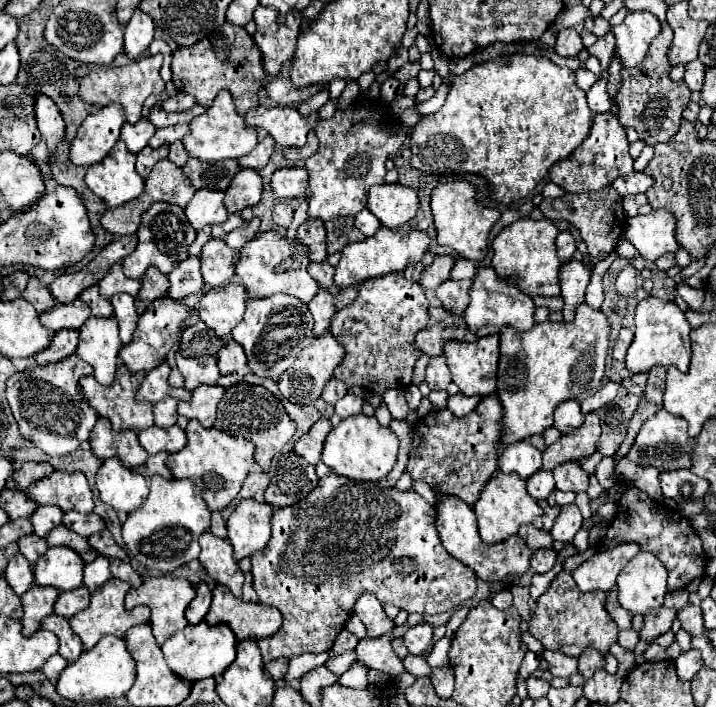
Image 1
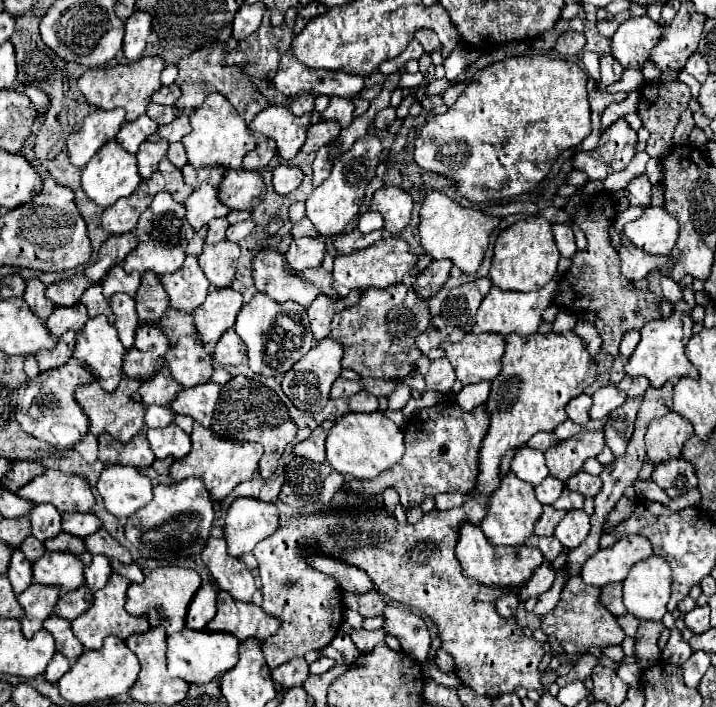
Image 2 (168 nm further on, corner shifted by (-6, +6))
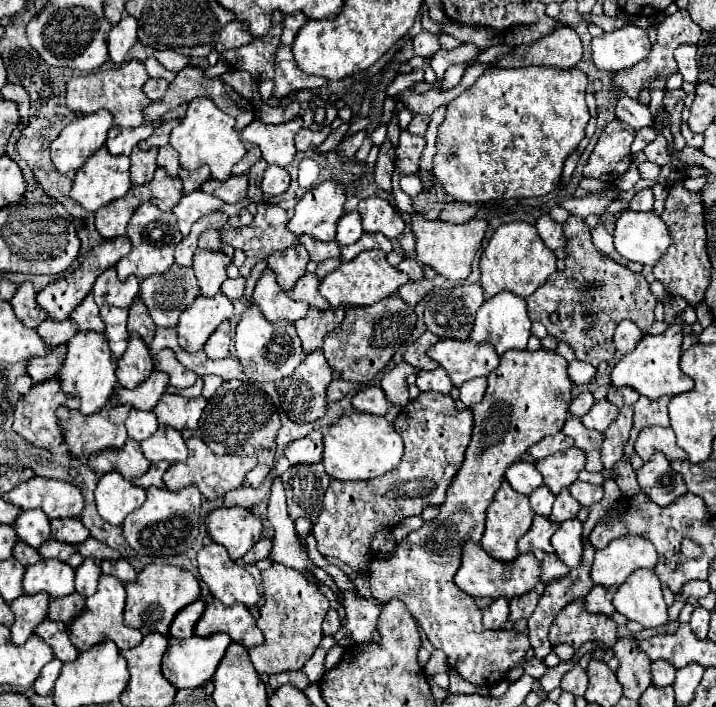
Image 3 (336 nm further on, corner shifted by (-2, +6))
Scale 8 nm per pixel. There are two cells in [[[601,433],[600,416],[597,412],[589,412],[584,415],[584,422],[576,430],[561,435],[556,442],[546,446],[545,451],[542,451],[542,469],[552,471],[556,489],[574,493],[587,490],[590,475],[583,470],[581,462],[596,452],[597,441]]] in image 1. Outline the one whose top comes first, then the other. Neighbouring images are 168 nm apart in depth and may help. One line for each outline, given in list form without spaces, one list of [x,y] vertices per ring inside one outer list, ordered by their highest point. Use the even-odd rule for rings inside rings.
[[[597,412],[584,415],[584,422],[569,434],[563,434],[556,442],[542,451],[542,469],[552,471],[559,464],[571,460],[585,460],[596,452],[602,428]]]
[[[580,461],[563,462],[556,466],[552,473],[556,489],[578,493],[588,488],[590,475],[583,470]]]

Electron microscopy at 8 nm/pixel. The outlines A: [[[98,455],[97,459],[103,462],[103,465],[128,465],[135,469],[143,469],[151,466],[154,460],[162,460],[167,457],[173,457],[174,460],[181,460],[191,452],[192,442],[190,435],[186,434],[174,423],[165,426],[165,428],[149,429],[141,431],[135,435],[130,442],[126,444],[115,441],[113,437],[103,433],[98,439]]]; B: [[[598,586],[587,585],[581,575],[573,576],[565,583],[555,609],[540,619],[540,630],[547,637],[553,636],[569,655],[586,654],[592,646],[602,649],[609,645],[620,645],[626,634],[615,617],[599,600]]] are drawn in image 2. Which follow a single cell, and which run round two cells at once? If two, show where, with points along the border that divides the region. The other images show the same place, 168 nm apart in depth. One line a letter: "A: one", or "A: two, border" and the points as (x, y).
A: two, border (145, 431), (151, 453), (156, 459)
B: one

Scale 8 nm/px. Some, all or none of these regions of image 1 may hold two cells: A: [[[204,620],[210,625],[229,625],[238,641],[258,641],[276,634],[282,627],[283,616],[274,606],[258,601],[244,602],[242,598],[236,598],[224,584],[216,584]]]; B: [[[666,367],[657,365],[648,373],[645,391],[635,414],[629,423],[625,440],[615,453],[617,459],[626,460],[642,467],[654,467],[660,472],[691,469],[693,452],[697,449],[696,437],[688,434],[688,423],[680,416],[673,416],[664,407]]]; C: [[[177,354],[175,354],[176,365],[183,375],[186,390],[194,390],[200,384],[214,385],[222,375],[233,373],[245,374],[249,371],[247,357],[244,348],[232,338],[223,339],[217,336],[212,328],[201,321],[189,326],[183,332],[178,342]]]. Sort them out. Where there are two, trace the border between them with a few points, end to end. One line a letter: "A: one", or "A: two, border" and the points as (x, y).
A: one
B: two, border (664, 407), (658, 409), (641, 426), (625, 456)
C: two, border (227, 339), (216, 354), (216, 366), (221, 375)

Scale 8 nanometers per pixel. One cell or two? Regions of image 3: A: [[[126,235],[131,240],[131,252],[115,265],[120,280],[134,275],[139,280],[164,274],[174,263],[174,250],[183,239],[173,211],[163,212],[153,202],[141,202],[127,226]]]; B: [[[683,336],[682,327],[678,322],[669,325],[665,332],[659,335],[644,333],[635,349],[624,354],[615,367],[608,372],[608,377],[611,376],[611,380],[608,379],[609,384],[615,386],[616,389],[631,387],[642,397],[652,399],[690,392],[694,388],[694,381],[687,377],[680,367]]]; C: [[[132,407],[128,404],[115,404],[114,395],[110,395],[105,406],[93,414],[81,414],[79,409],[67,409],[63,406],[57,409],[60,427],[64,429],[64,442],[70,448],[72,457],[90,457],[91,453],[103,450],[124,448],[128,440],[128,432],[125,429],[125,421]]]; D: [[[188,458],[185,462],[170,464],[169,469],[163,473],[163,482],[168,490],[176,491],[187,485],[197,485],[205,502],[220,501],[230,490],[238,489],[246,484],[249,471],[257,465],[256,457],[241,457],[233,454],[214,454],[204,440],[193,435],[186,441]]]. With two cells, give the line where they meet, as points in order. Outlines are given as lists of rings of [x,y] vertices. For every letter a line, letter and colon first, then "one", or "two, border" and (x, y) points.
A: one
B: one
C: one
D: one

